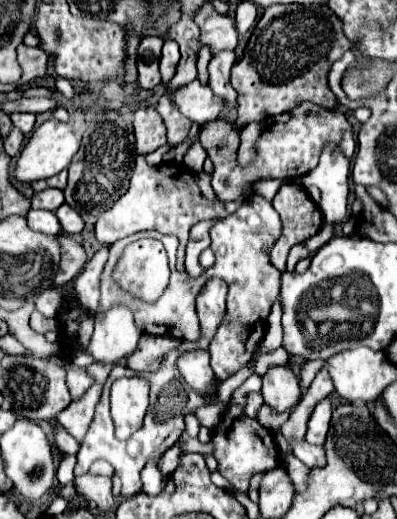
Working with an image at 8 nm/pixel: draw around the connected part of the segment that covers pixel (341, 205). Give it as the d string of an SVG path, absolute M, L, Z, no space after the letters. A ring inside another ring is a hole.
M325 145L323 147L323 153L321 153L321 161L319 165L301 177L301 185L303 187L317 187L321 191L321 213L323 213L323 219L325 223L329 225L345 225L351 215L347 211L347 195L349 195L349 161L347 157L343 157L341 149L337 145Z

